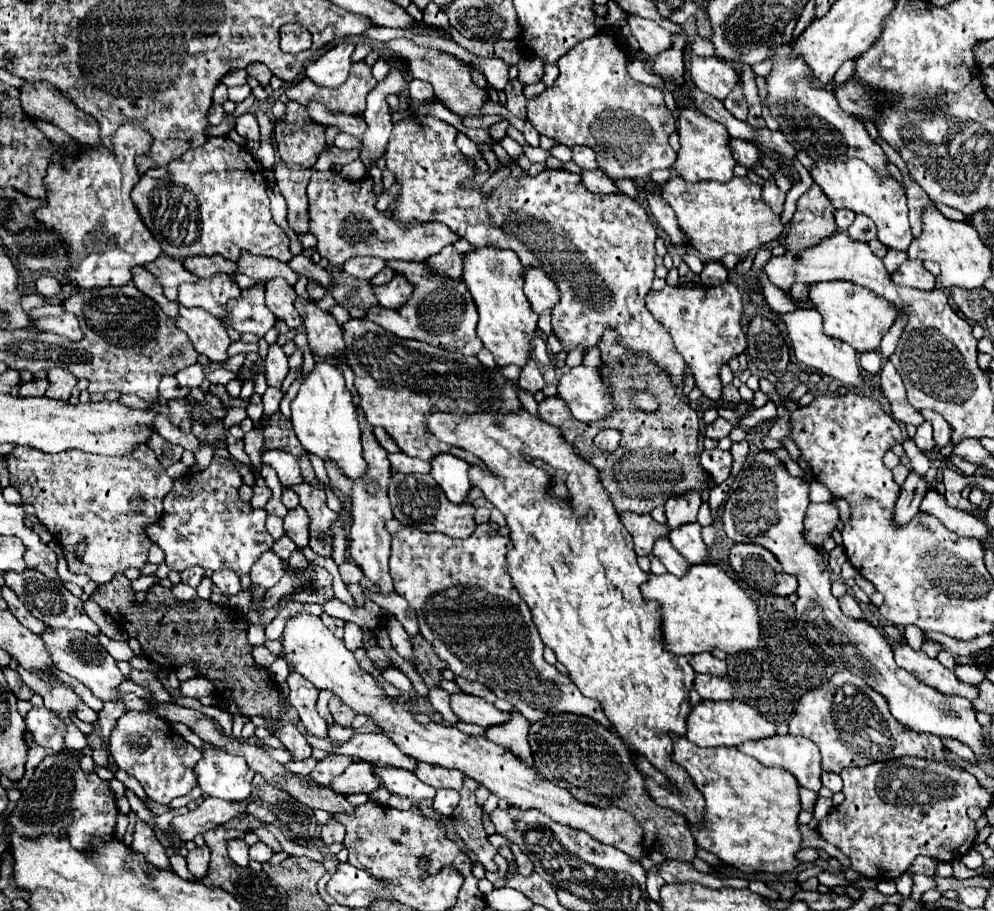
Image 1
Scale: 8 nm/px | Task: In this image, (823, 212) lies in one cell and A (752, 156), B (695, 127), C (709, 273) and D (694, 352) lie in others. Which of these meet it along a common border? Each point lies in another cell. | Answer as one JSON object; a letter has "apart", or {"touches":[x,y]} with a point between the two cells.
{"A":"apart","B":"apart","C":"apart","D":"apart"}

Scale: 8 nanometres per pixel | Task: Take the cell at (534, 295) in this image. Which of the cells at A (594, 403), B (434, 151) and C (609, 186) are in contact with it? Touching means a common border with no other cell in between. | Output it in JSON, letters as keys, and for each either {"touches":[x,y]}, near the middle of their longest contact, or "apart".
{"A":"apart","B":{"touches":[551,278]},"C":"apart"}

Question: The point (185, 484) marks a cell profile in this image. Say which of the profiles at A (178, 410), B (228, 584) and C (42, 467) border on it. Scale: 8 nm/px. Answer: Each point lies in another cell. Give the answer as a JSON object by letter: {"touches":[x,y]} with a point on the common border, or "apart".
{"A":"apart","B":{"touches":[228,569]},"C":{"touches":[156,518]}}

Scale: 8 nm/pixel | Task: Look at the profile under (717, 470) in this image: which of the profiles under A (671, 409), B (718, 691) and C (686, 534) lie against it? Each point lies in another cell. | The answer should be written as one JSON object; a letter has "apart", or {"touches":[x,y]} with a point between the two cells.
{"A":{"touches":[703,470]},"B":"apart","C":"apart"}

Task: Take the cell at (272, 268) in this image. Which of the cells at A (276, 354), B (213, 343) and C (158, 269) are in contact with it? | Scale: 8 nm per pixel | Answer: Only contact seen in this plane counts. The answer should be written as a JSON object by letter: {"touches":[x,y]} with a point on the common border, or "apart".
{"A":"apart","B":"apart","C":"apart"}

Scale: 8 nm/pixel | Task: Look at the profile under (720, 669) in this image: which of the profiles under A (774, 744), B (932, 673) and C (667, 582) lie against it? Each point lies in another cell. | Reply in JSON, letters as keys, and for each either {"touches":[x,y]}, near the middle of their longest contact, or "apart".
{"A":"apart","B":"apart","C":{"touches":[701,652]}}

